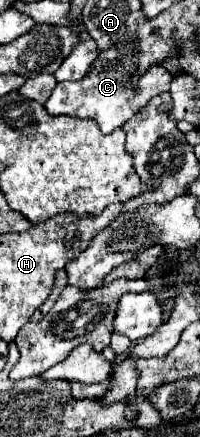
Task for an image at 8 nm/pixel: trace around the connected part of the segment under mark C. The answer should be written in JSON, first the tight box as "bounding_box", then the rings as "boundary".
{"bounding_box":[46,49,172,133],"boundary":[[[118,49],[104,51],[88,71],[88,75],[80,81],[58,83],[52,91],[50,99],[46,101],[46,109],[54,115],[70,115],[82,119],[94,119],[104,133],[122,127],[134,113],[138,113],[152,97],[170,89],[172,75],[164,67],[150,67],[148,73],[138,81],[138,87],[130,87],[128,77],[132,73],[132,59],[134,55],[122,55]]]}

